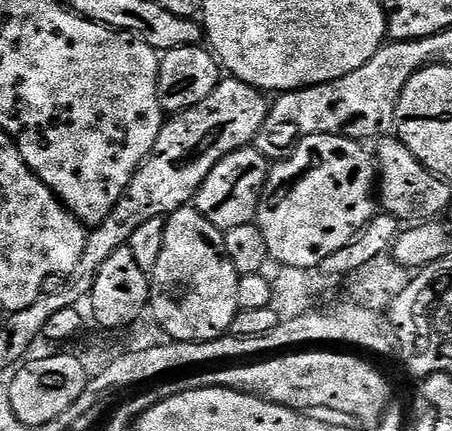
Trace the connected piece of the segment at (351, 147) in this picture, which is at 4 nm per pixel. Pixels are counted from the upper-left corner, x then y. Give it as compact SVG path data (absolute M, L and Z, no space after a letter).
M339 133L310 135L297 143L295 149L279 158L269 168L268 178L260 196L260 206L256 212L255 224L266 239L268 256L277 266L289 265L315 270L322 259L342 251L368 226L378 212L378 170L373 154L363 149L354 137Z

